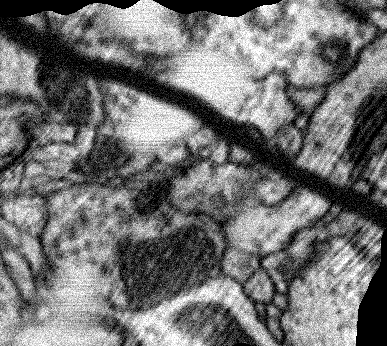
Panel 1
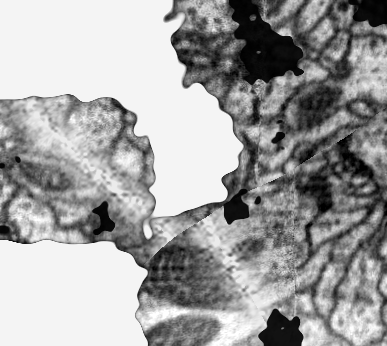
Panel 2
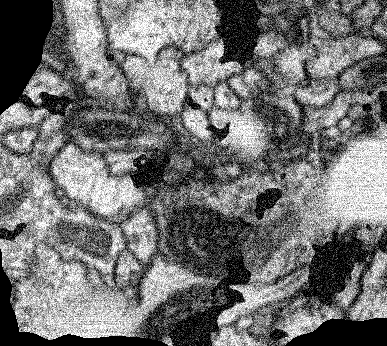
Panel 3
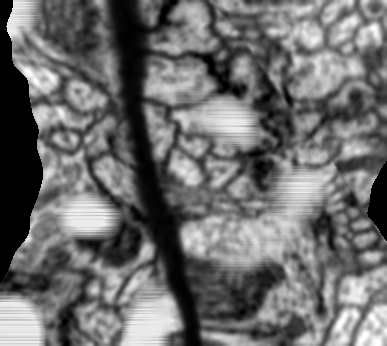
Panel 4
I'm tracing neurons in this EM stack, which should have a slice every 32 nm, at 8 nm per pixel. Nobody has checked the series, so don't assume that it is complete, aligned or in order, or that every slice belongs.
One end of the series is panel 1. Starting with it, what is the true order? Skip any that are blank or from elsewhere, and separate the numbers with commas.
1, 2, 3, 4

